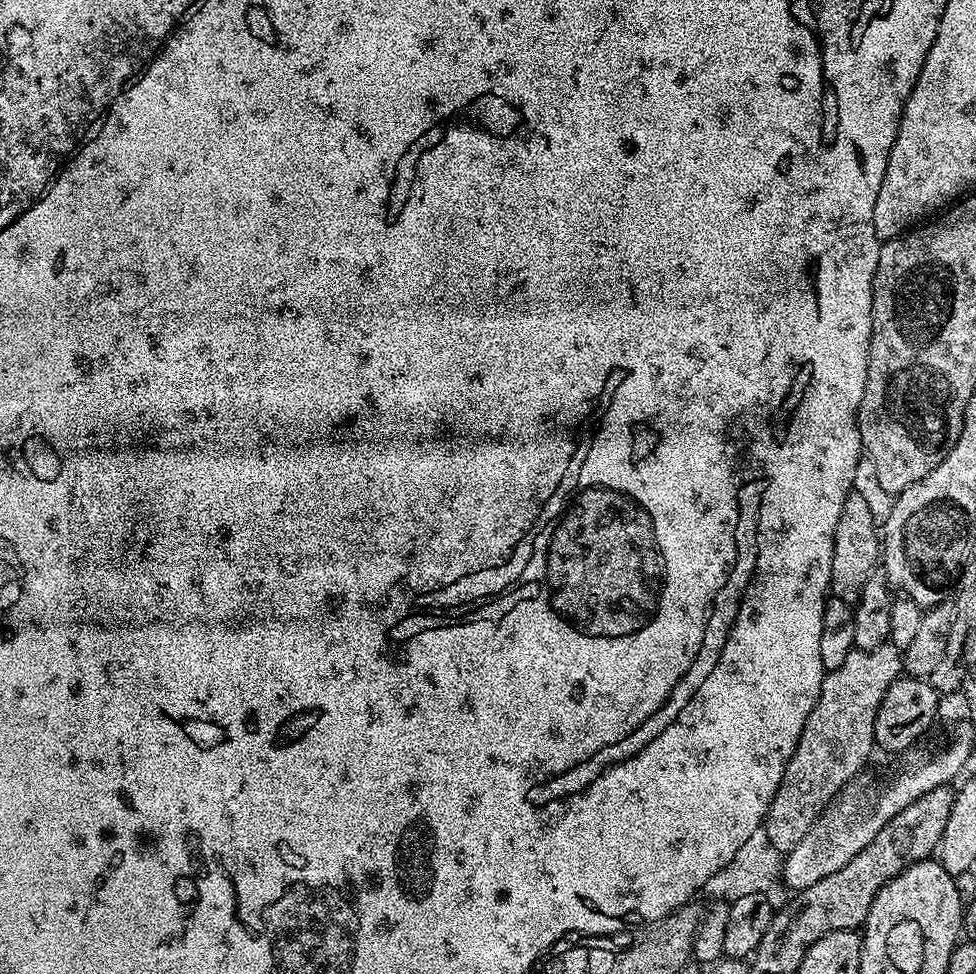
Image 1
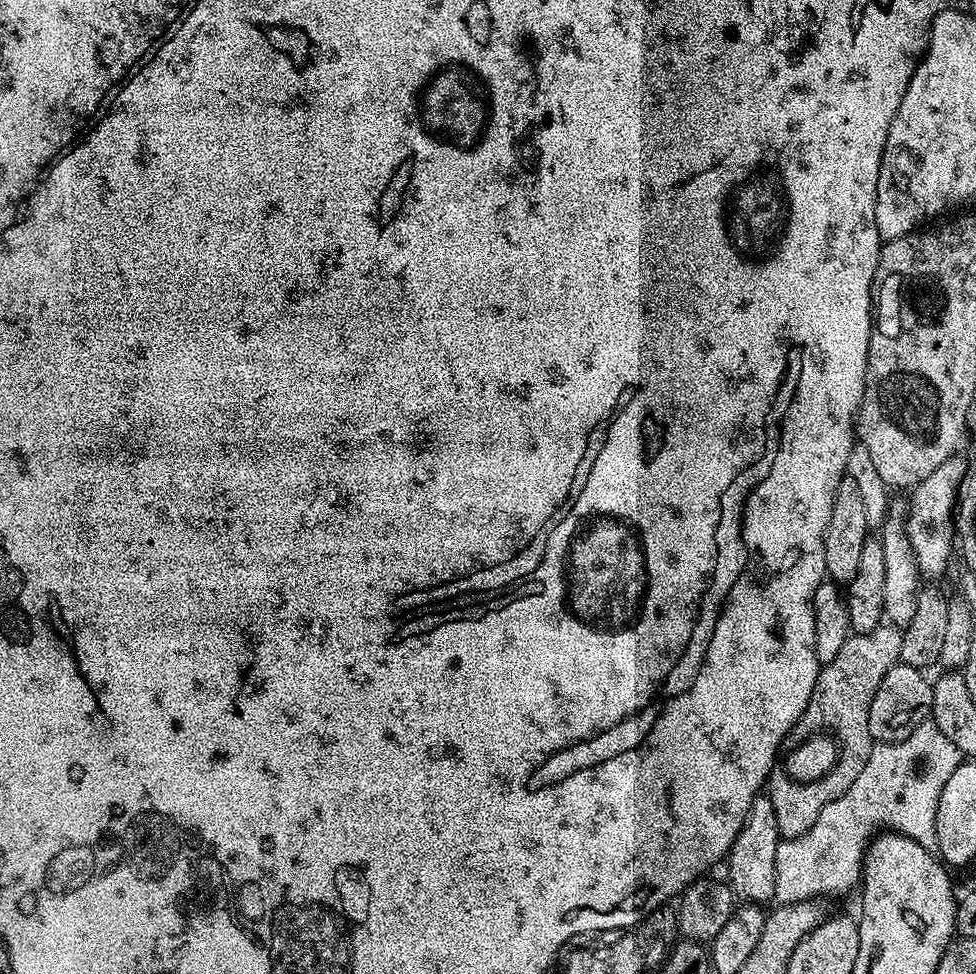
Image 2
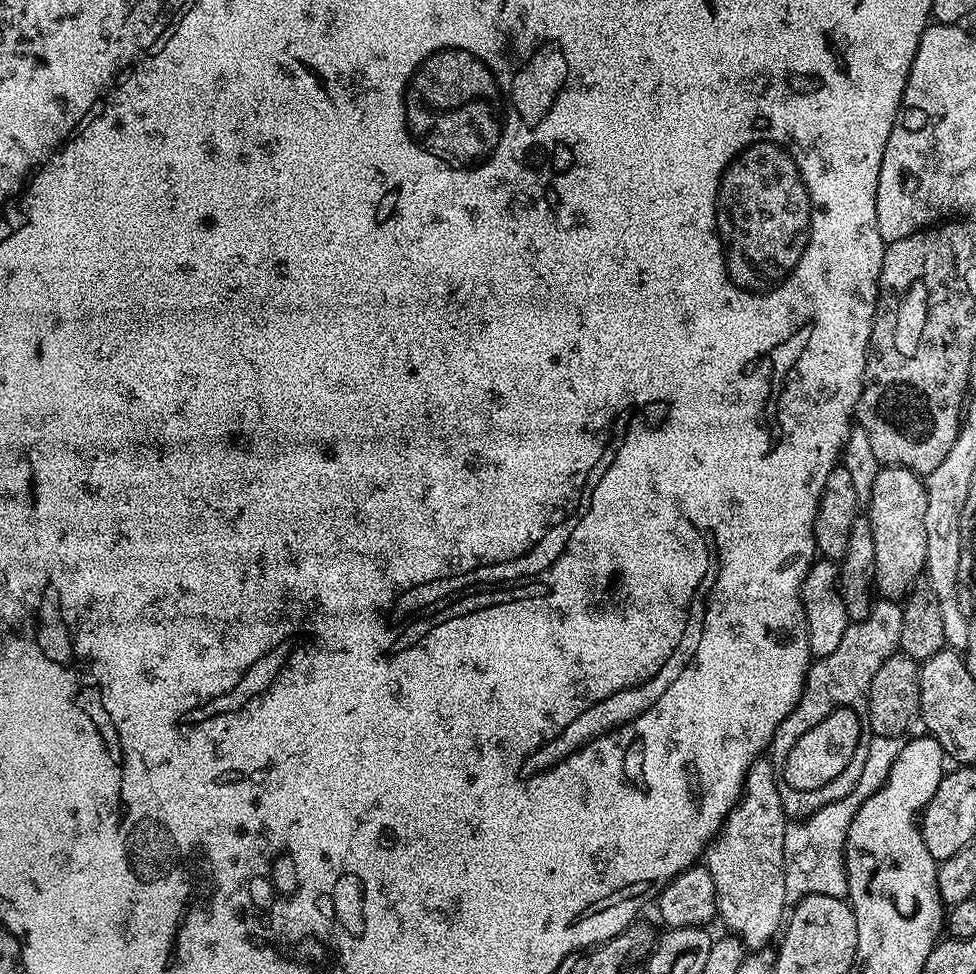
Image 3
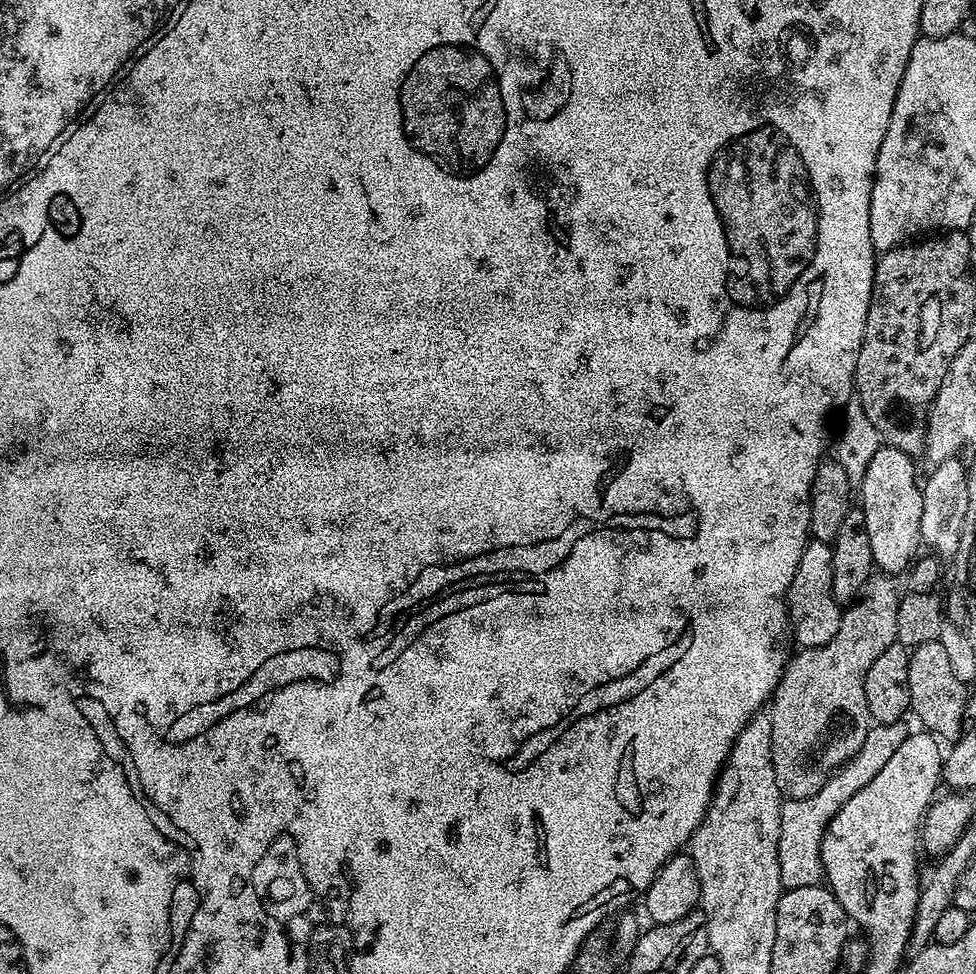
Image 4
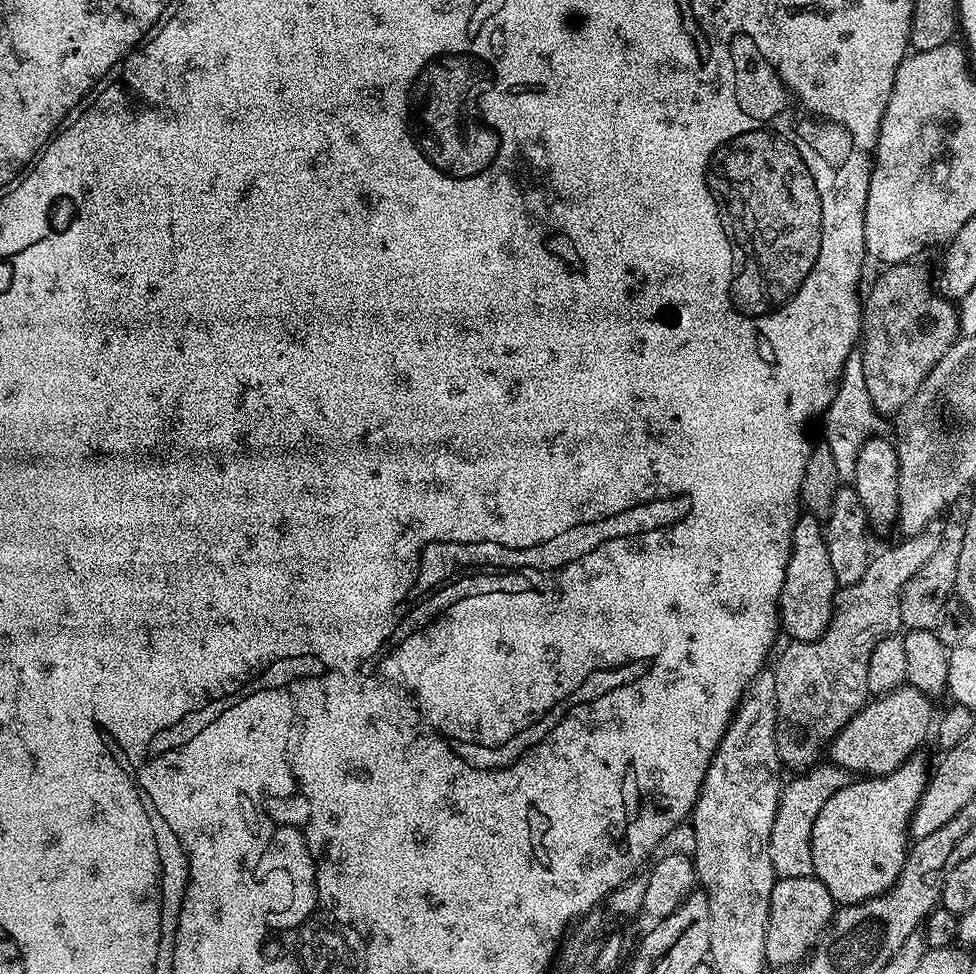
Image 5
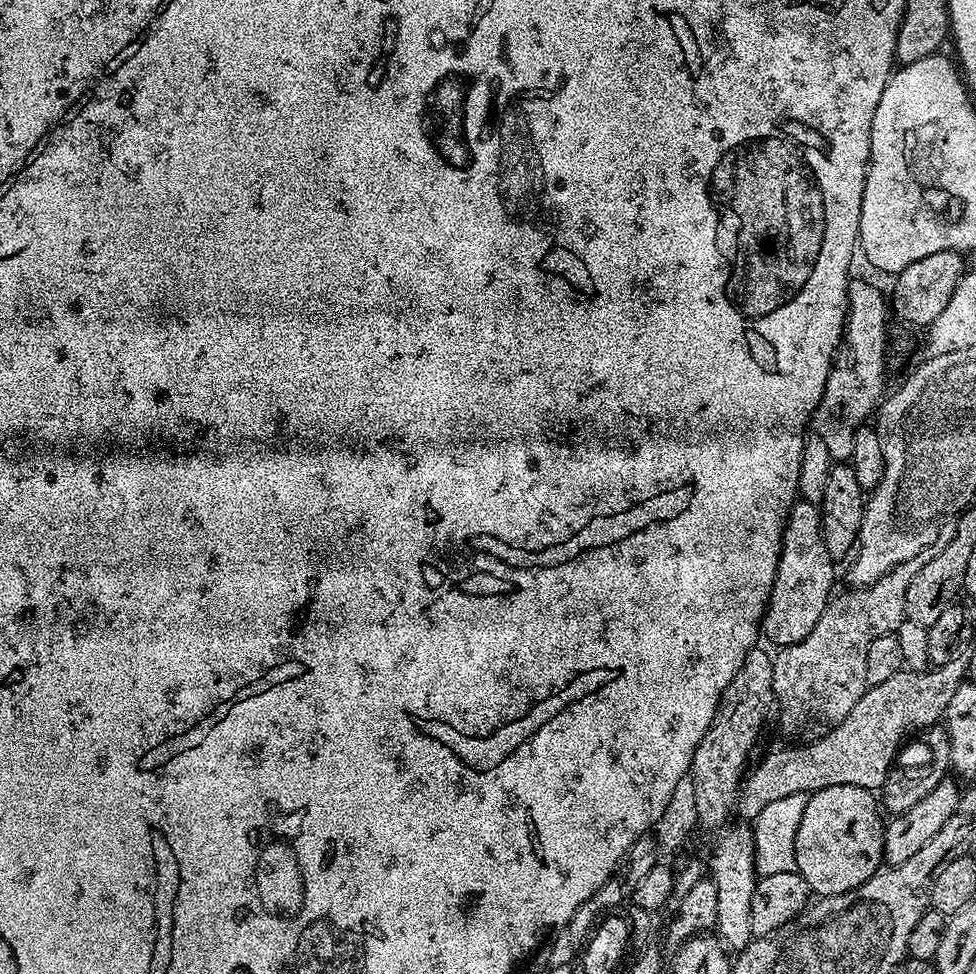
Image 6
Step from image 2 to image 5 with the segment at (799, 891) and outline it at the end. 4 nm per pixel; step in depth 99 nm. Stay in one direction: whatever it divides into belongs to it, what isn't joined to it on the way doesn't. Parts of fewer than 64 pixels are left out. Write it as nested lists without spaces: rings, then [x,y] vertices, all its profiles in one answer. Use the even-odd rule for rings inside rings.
[[[831,762],[813,767],[803,774],[796,774],[792,781],[785,783],[780,790],[780,801],[774,818],[774,830],[770,830],[770,862],[774,866],[777,877],[802,878],[812,875],[812,855],[810,854],[810,838],[814,818],[826,806],[826,801],[839,788],[845,788],[850,782],[850,774],[845,768],[838,768]]]

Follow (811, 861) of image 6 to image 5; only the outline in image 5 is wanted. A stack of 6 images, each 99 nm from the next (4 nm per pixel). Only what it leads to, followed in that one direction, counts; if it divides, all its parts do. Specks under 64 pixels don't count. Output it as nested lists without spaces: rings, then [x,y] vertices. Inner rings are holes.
[[[917,754],[910,757],[902,766],[898,766],[893,772],[888,772],[884,776],[869,776],[867,778],[853,779],[845,788],[839,790],[826,801],[826,806],[822,806],[818,818],[814,818],[814,826],[812,827],[812,837],[810,838],[810,854],[812,855],[812,875],[822,882],[822,886],[826,886],[826,890],[830,890],[833,901],[837,905],[846,904],[863,904],[865,900],[880,896],[883,892],[894,886],[894,882],[898,878],[898,874],[904,865],[904,859],[908,857],[908,849],[910,847],[910,825],[912,815],[918,806],[918,802],[924,793],[924,787],[928,785],[928,777],[930,775],[930,764],[923,760],[923,755]]]

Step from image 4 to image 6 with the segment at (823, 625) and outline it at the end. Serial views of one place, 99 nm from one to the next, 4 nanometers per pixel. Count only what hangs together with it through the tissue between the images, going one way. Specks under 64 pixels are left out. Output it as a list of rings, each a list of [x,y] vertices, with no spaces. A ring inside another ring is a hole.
[[[797,499],[784,524],[780,561],[774,574],[774,586],[768,606],[764,610],[763,639],[768,639],[775,646],[802,642],[802,638],[806,638],[806,634],[814,630],[814,622],[822,618],[834,595],[832,583],[836,580],[835,567],[837,565],[830,550],[826,550],[824,524],[820,520],[819,507],[808,500]]]

